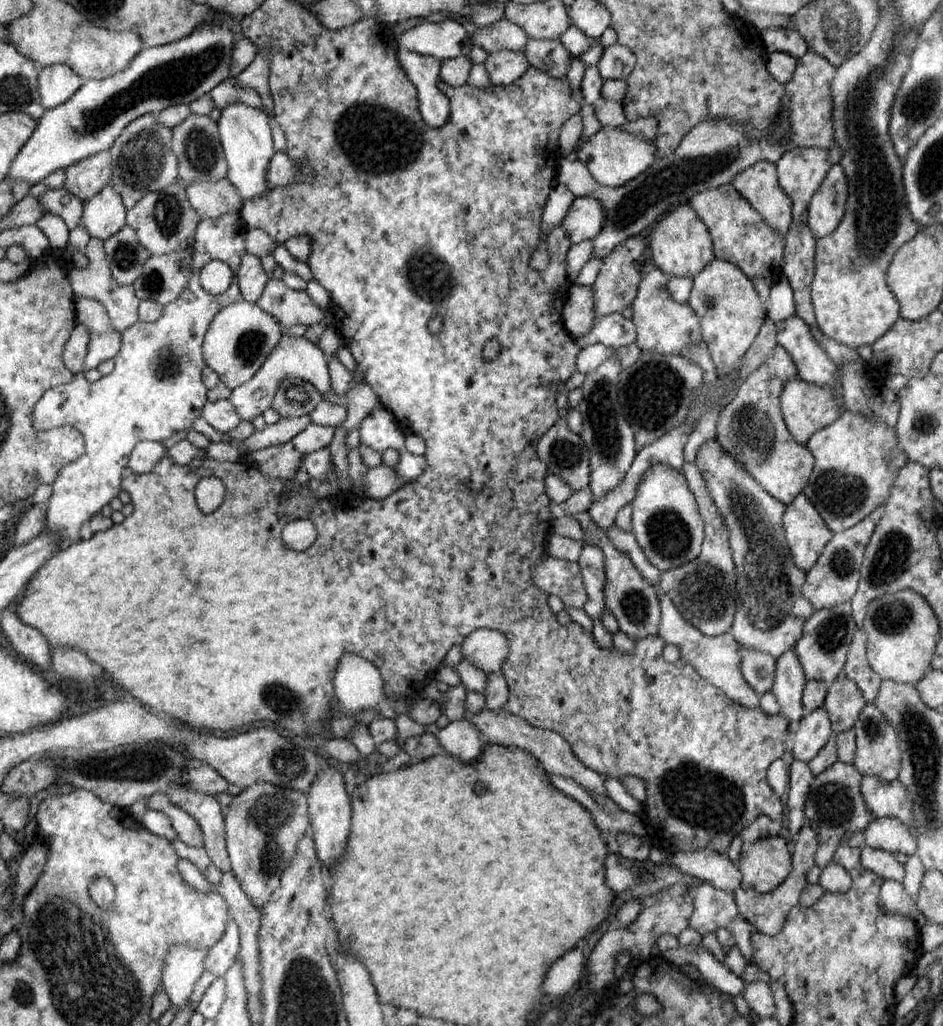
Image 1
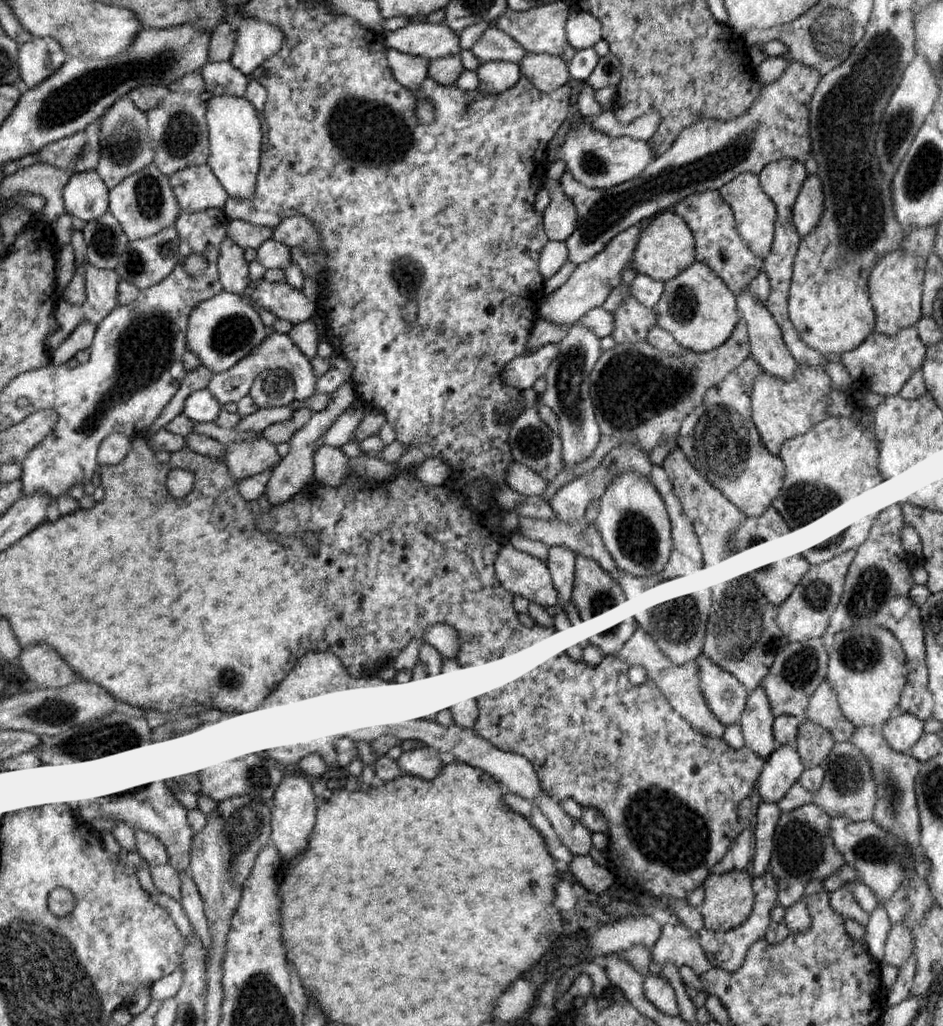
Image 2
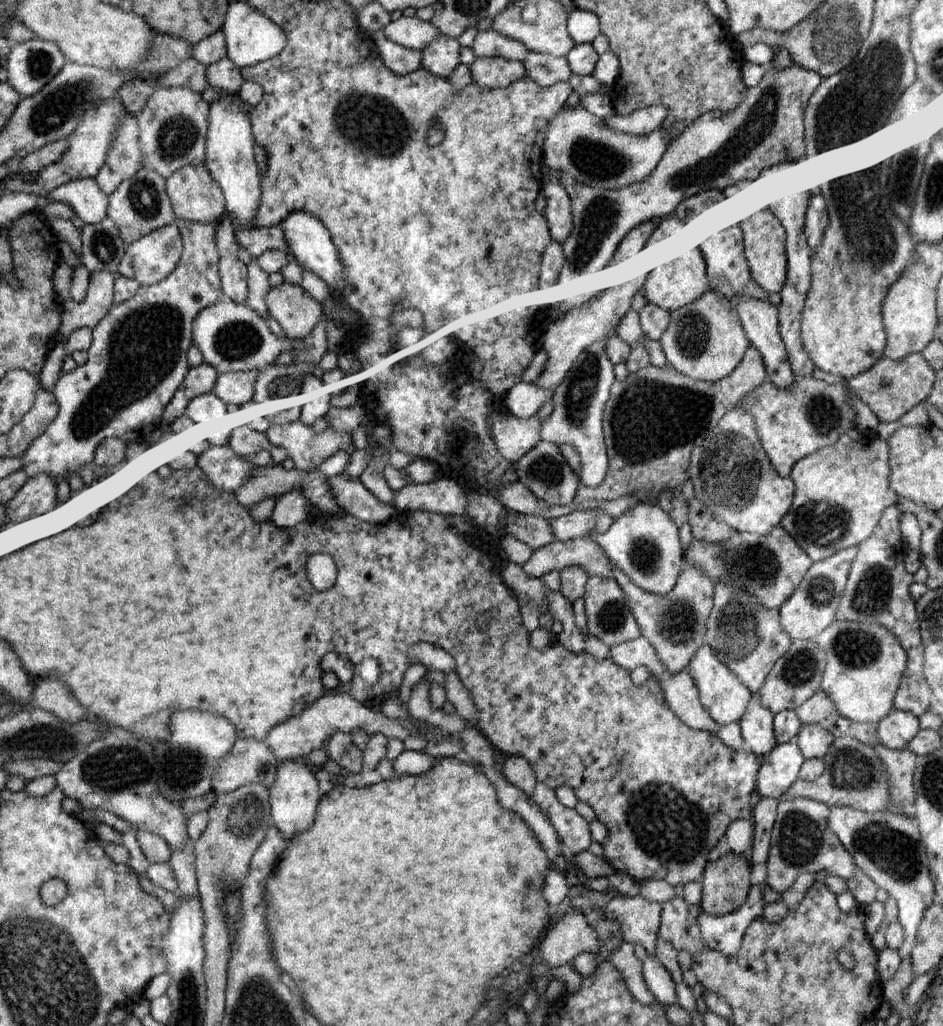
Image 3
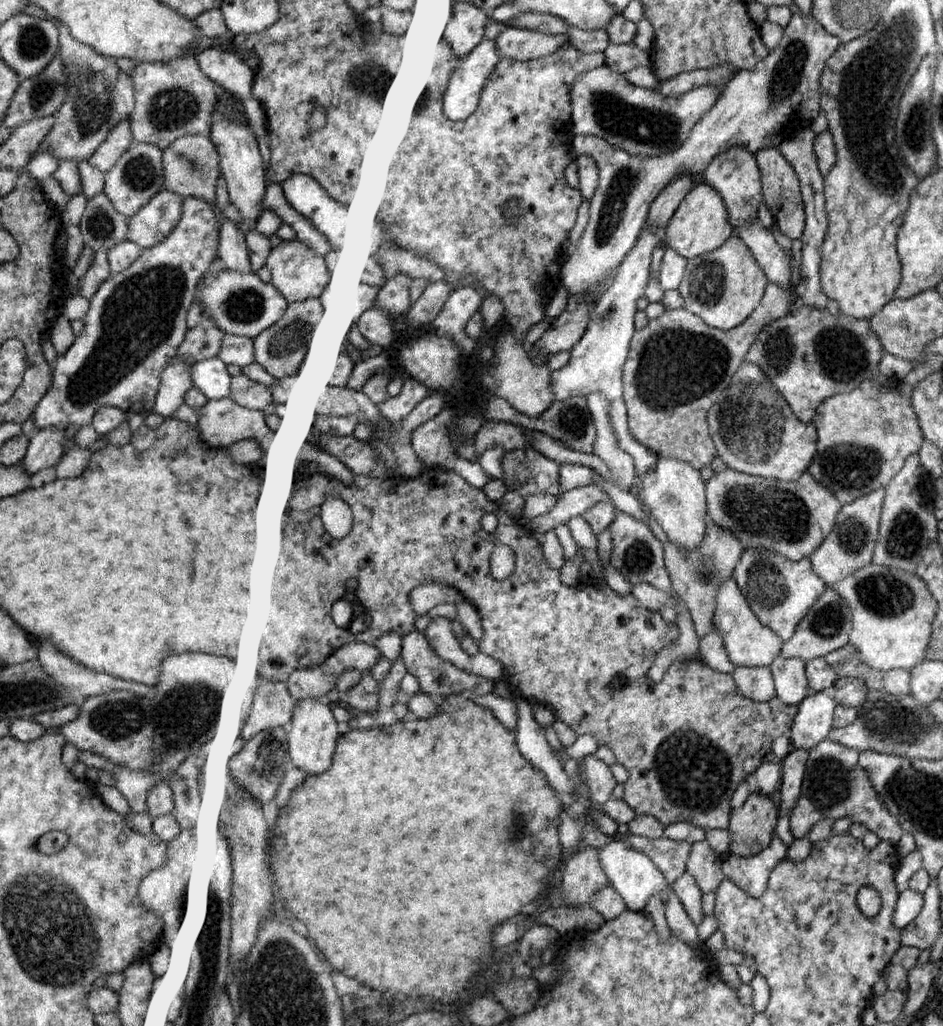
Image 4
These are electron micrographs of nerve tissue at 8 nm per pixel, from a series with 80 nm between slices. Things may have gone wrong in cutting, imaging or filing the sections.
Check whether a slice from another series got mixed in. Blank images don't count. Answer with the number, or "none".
none

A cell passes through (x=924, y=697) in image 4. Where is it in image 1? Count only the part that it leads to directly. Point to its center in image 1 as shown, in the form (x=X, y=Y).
(x=936, y=687)

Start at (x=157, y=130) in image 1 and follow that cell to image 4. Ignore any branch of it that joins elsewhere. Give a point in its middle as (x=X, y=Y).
(x=120, y=141)

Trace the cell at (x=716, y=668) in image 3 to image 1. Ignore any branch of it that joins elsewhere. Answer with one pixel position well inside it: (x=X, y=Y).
(x=758, y=668)

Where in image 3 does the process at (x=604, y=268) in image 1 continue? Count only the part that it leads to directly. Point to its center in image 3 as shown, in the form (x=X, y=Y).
(x=568, y=337)

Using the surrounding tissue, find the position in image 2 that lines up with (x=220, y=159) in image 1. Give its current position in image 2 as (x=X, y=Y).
(x=205, y=145)

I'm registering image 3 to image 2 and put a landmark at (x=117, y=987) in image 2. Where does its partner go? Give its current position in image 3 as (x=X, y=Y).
(x=116, y=978)

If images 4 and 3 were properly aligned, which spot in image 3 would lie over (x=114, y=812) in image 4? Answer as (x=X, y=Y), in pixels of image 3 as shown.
(x=109, y=862)

